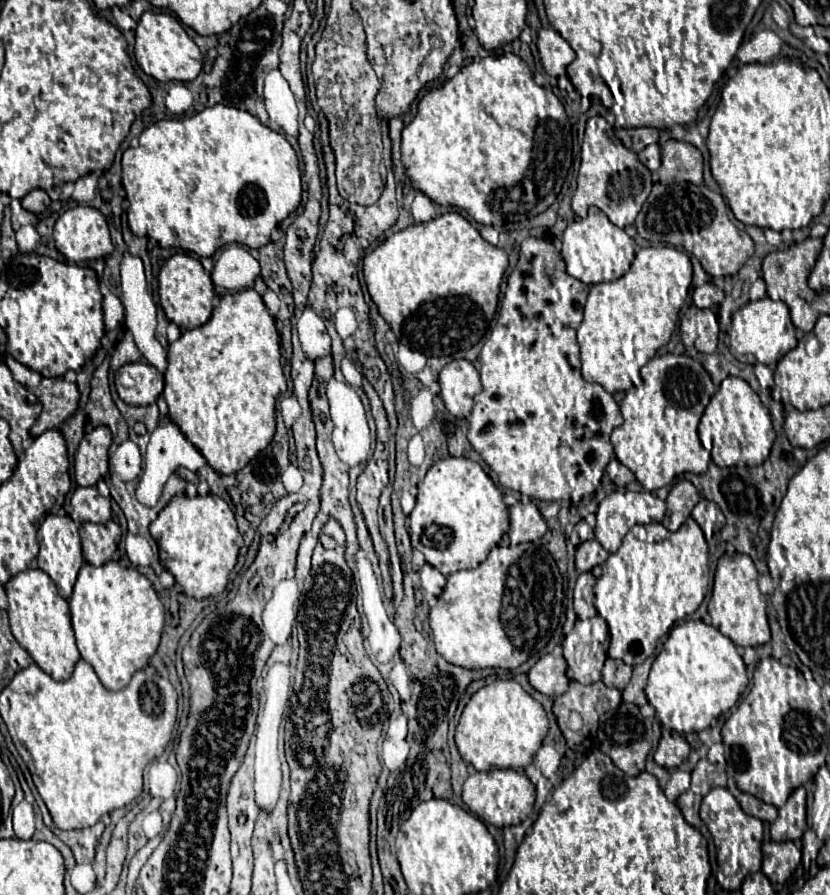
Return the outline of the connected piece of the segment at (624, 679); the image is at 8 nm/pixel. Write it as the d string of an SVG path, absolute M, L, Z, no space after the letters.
M613 658L605 660L605 666L603 666L605 686L623 690L629 684L629 678L631 678L631 666L627 666L625 662L617 662Z

